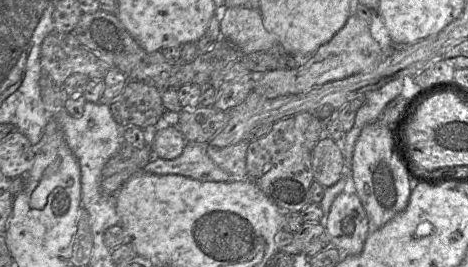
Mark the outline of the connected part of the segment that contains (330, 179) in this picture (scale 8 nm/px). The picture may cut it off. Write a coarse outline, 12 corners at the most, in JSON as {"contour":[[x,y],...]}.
{"contour":[[323,135],[311,152],[314,180],[336,184],[343,169],[339,145]]}

